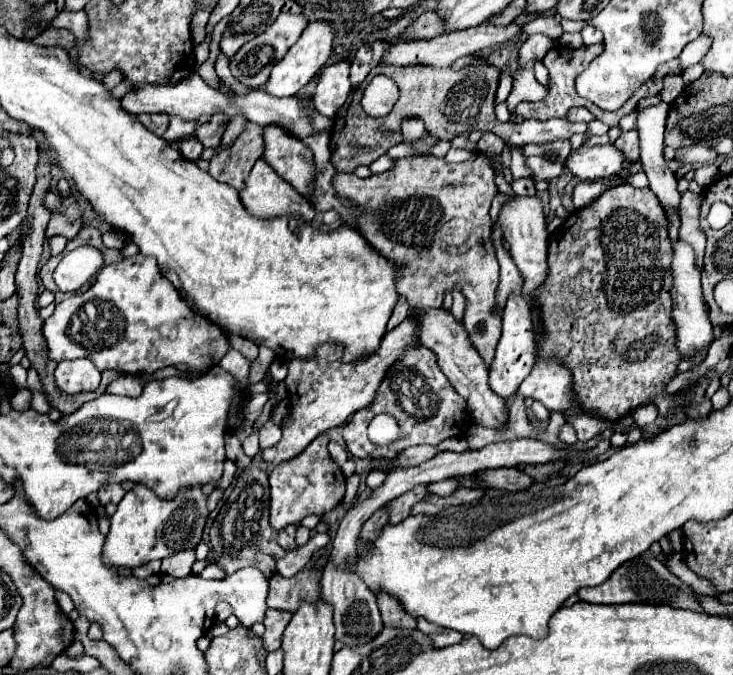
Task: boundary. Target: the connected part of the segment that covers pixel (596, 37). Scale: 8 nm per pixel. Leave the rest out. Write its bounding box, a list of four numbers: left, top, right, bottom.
[582,25,602,45]

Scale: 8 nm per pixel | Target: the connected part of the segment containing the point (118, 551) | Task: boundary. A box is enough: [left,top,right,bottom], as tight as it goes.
[102,485,208,569]

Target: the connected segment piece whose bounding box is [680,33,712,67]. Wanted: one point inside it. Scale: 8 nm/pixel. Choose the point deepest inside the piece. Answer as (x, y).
(693, 52)

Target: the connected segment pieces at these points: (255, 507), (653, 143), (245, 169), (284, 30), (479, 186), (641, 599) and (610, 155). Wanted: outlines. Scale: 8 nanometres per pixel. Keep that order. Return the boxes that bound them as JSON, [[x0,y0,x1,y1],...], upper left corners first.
[[210,469,298,577],[636,101,680,207],[208,123,264,191],[230,13,308,89],[334,151,502,367],[578,553,702,611],[564,145,624,181]]

